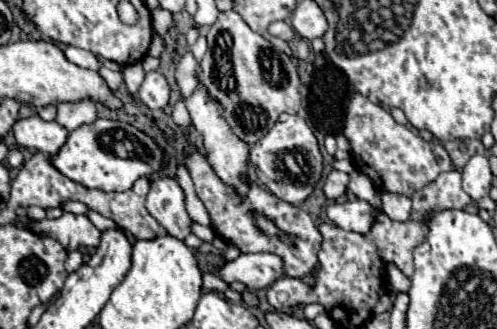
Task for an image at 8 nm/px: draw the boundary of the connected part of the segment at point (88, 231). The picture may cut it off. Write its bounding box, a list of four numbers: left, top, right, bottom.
[27,212,101,250]

